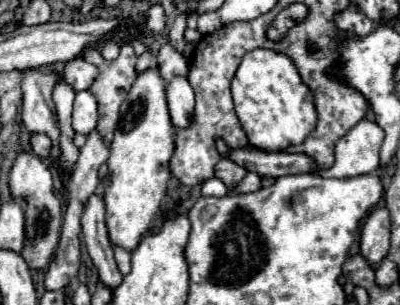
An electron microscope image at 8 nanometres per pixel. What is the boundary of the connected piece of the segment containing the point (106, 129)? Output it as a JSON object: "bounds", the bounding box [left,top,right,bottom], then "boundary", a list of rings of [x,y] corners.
{"bounds":[84,44,136,144],"boundary":[[[122,44],[116,60],[104,60],[98,50],[84,50],[84,58],[88,58],[88,62],[96,64],[100,70],[100,78],[96,78],[96,82],[90,86],[90,92],[98,100],[98,130],[100,130],[102,138],[106,140],[106,144],[110,144],[112,130],[116,128],[116,122],[120,118],[120,104],[126,100],[128,90],[136,80],[136,70],[134,70],[136,54],[134,54],[134,48],[130,44]]]}

